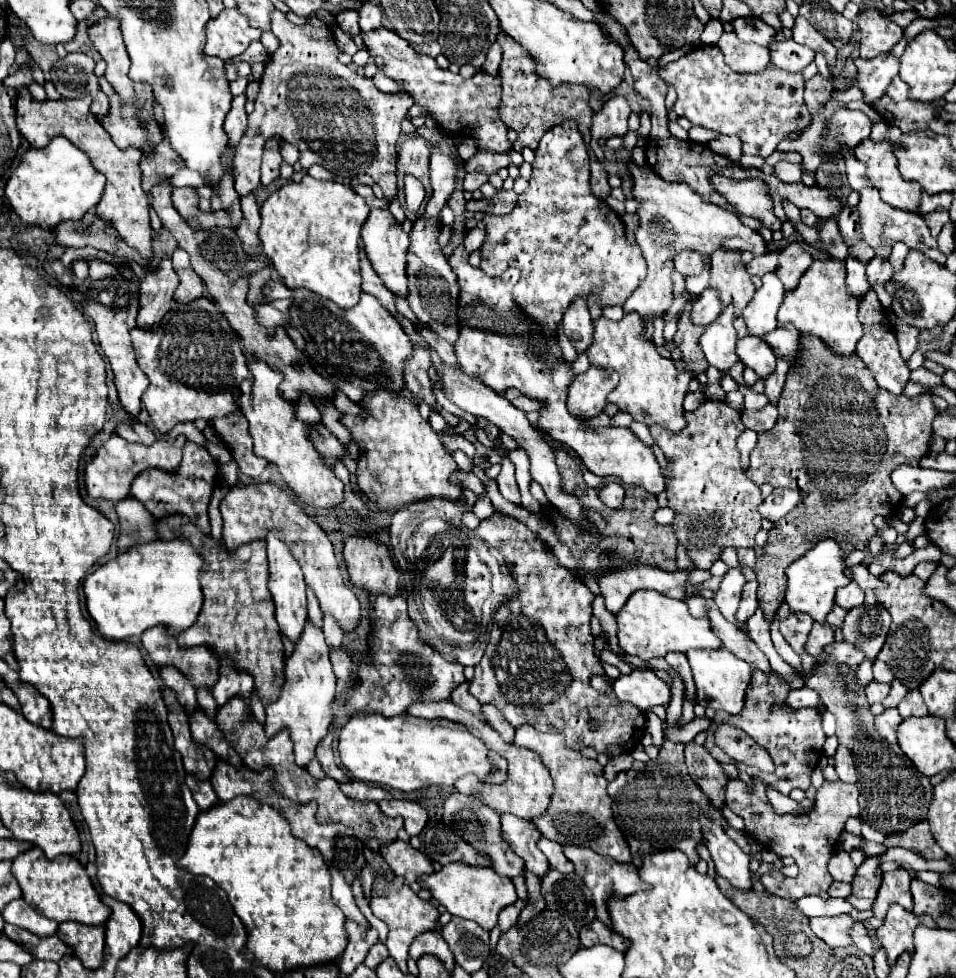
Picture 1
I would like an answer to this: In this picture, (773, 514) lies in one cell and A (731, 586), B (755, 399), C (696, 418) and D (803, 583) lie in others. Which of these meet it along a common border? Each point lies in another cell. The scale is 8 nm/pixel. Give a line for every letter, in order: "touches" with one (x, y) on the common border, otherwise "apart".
A: apart
B: apart
C: touches (758, 510)
D: apart

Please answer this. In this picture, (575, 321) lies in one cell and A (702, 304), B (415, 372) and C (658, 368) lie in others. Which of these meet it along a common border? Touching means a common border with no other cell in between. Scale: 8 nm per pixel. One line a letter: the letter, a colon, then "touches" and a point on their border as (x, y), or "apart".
A: apart
B: apart
C: touches (592, 336)

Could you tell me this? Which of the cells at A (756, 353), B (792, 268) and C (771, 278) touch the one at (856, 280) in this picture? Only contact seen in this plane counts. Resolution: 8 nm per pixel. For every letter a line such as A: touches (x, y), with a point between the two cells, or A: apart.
A: apart
B: apart
C: apart

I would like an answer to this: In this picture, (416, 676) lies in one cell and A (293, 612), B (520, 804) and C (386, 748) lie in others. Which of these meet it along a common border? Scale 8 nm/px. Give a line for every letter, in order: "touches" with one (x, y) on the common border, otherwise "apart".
A: apart
B: touches (426, 701)
C: touches (378, 713)

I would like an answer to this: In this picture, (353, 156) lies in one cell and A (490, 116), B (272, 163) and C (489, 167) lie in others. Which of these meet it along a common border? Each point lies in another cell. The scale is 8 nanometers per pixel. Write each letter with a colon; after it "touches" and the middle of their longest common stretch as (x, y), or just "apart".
A: touches (410, 95)
B: touches (262, 153)
C: apart

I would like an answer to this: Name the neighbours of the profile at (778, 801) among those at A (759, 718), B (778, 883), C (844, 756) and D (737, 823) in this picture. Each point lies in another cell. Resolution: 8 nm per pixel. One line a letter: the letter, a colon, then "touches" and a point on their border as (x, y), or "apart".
A: touches (778, 791)
B: touches (784, 814)
C: apart
D: apart

